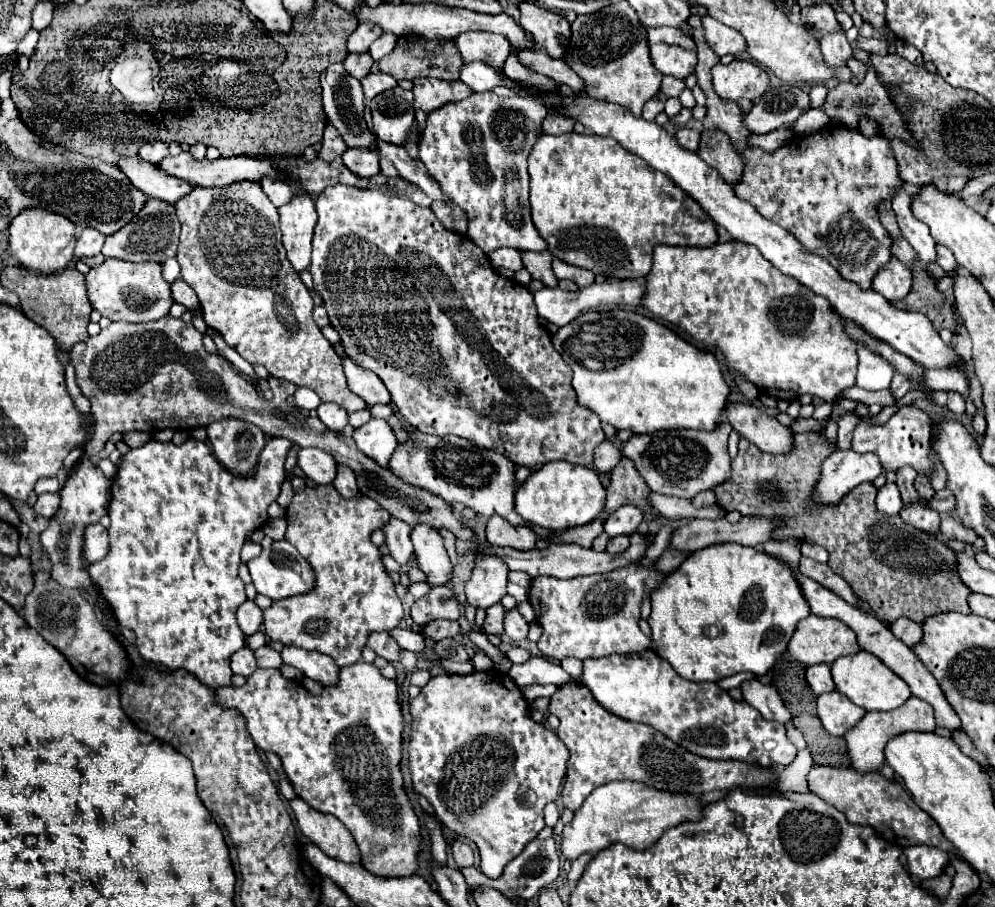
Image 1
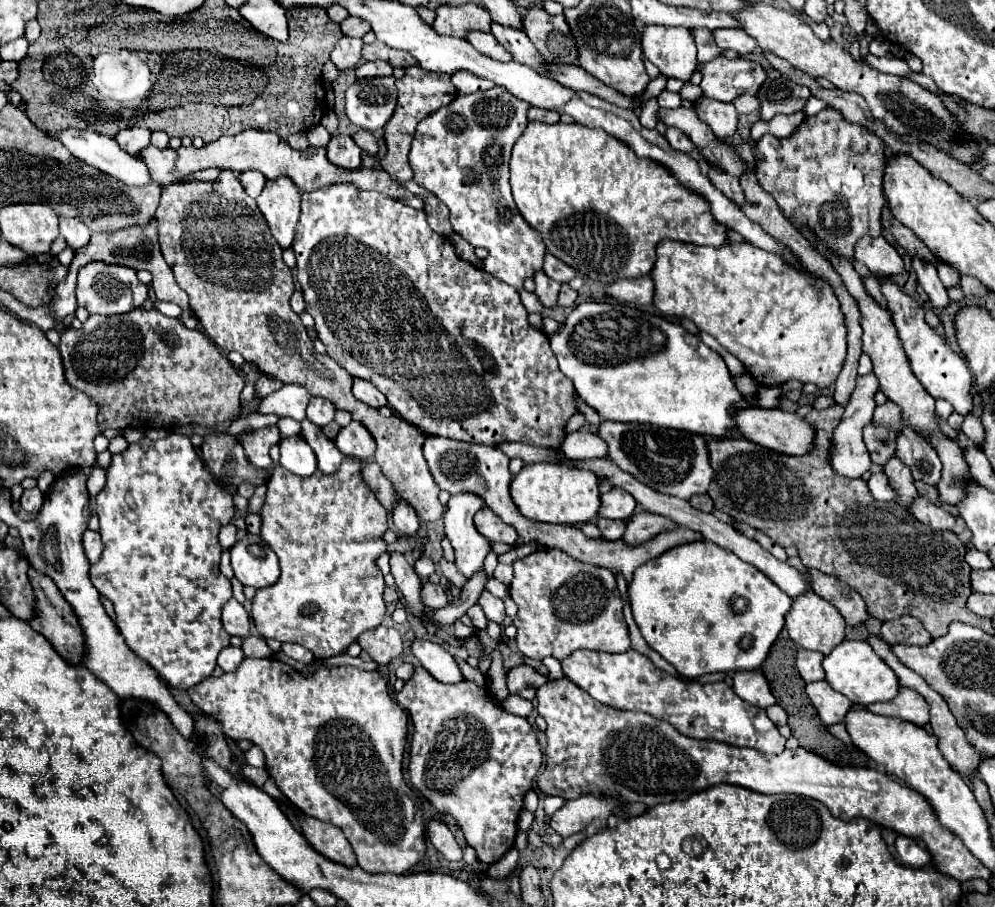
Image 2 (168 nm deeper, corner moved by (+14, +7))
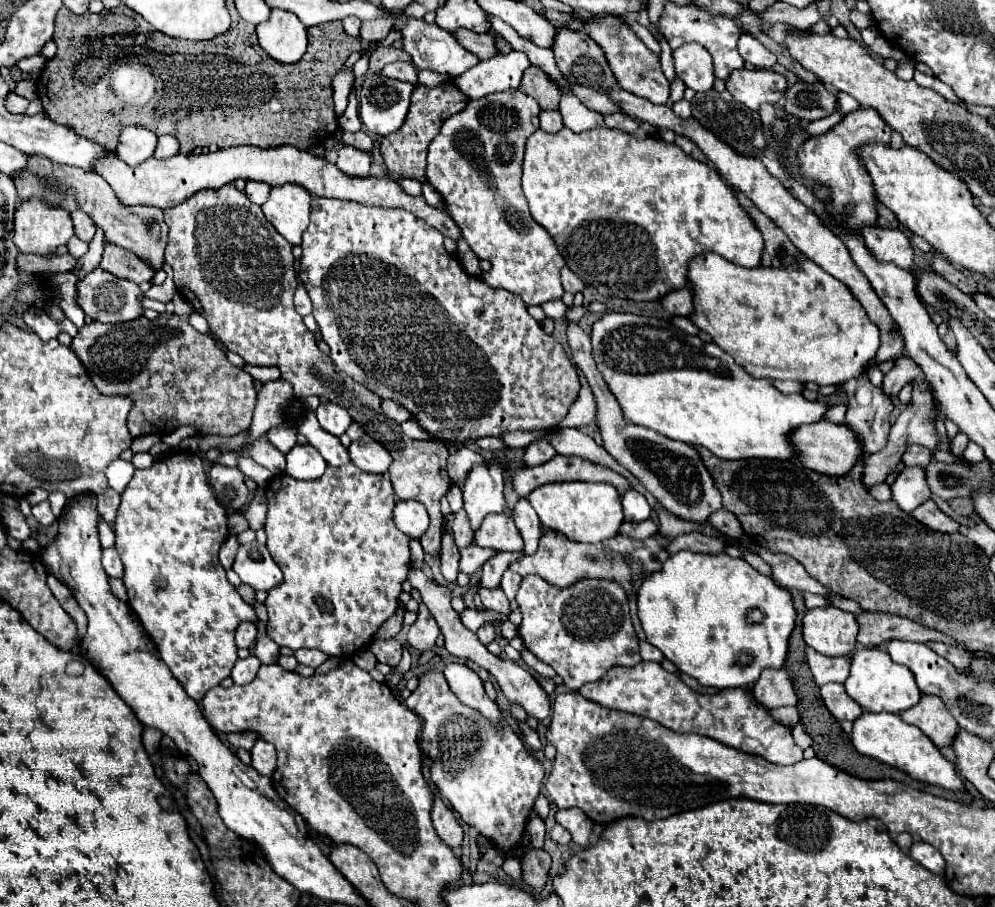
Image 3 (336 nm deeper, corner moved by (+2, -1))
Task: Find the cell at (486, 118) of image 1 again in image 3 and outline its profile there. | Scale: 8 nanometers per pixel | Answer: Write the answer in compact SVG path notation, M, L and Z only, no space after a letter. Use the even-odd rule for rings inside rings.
M502 91L474 99L466 105L466 109L462 109L462 113L456 113L444 121L438 137L428 147L426 165L426 181L440 193L450 217L462 229L470 249L478 259L492 263L492 269L482 273L482 281L494 289L506 289L522 297L526 305L542 305L564 295L560 283L564 259L550 233L532 219L520 187L524 143L538 129L538 113L540 107L536 99L522 91Z

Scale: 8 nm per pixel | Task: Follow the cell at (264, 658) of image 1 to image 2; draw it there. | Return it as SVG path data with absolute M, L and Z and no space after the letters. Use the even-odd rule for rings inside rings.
M250 635L244 639L242 643L242 651L246 657L272 657L270 647L266 645L266 641L258 635Z

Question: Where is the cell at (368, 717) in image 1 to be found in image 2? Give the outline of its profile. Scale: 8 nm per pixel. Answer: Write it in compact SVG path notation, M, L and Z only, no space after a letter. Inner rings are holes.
M270 657L268 659L244 659L236 671L224 673L222 677L208 677L200 681L198 685L190 687L188 695L198 709L216 717L222 723L226 737L248 739L254 745L258 745L266 755L266 771L270 777L274 777L278 789L306 815L318 817L320 821L328 821L340 827L348 843L352 845L358 865L362 869L366 869L368 873L386 873L386 871L406 873L410 867L414 867L424 857L426 845L424 845L424 823L422 823L422 799L418 799L416 793L408 785L404 785L404 777L402 777L402 753L404 753L404 743L406 743L406 733L408 733L408 715L398 703L392 701L392 697L388 695L388 683L378 671L360 671L356 667L322 667L312 675L302 675L294 667L278 659L270 659Z

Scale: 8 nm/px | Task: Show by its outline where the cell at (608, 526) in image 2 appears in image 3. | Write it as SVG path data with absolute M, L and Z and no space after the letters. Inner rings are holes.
M646 519L642 523L622 523L620 535L624 537L634 537L634 539L646 539L658 533L658 527L652 519Z

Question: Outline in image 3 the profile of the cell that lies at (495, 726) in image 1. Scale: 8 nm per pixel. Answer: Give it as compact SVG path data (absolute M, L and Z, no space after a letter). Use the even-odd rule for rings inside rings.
M440 671L424 673L416 691L404 703L422 719L420 749L432 759L430 775L440 793L460 813L464 823L486 835L504 853L514 853L520 847L526 819L540 793L544 767L504 719L504 731L496 733L478 711L460 703Z

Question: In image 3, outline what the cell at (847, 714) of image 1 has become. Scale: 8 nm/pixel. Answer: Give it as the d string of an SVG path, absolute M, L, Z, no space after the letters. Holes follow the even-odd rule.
M828 683L828 685L820 687L820 695L822 695L822 701L828 707L828 711L838 721L842 721L842 719L856 721L862 715L862 707L854 699L850 699L844 685L840 685L840 683Z

